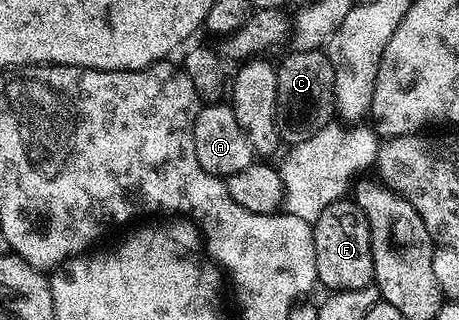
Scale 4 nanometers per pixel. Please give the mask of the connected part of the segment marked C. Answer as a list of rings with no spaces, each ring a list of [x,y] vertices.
[[[303,47],[297,50],[297,53],[286,54],[276,65],[276,129],[280,133],[281,142],[288,147],[317,135],[318,131],[334,121],[337,112],[334,67],[327,52]]]

